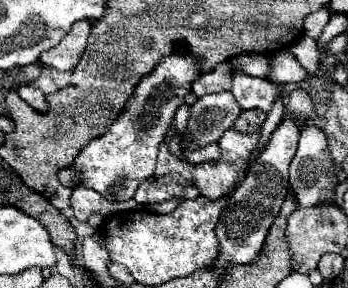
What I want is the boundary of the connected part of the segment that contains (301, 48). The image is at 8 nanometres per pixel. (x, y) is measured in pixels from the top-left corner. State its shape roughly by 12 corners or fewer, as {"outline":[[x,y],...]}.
{"outline":[[303,36],[291,46],[299,64],[307,70],[309,80],[319,72],[317,42]]}

